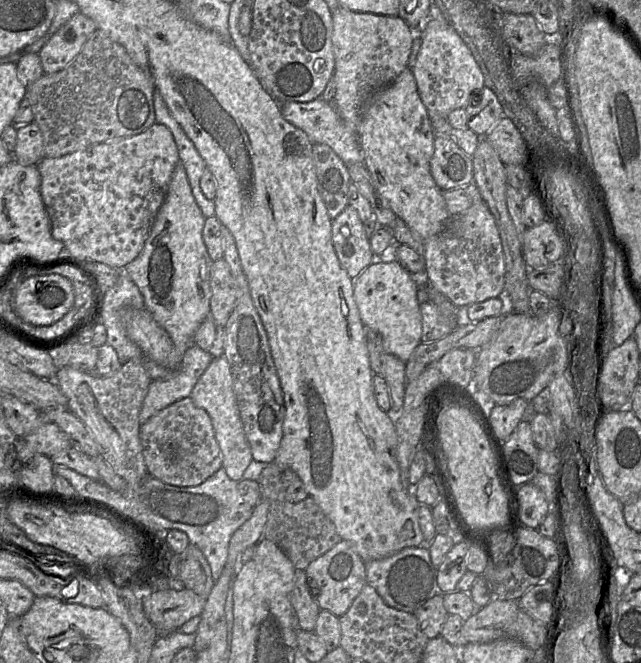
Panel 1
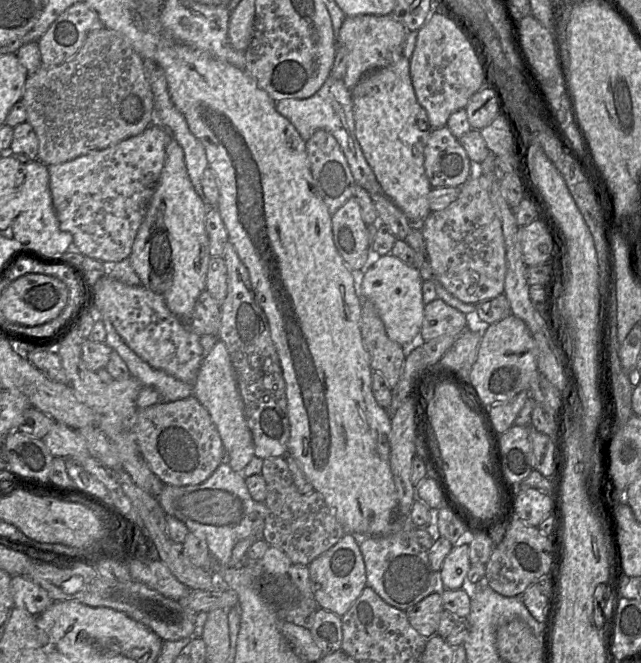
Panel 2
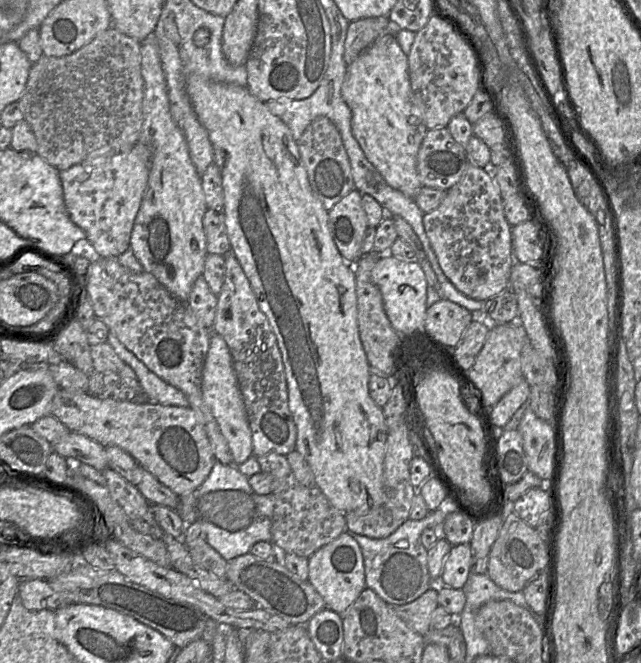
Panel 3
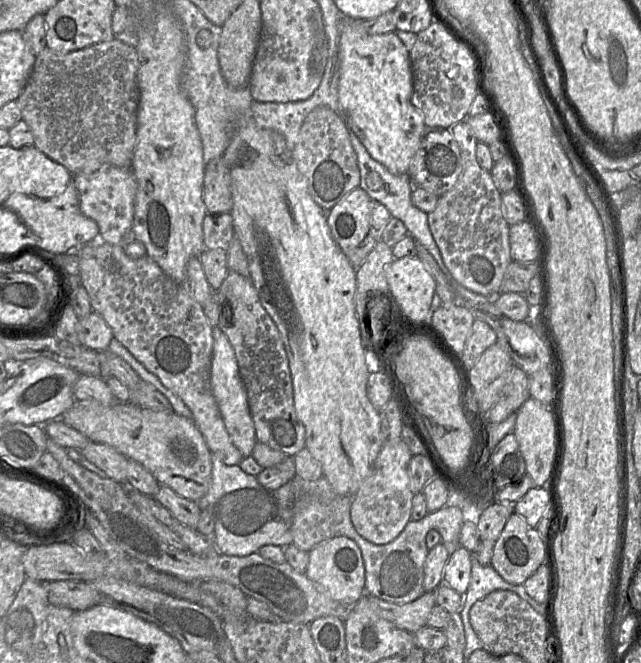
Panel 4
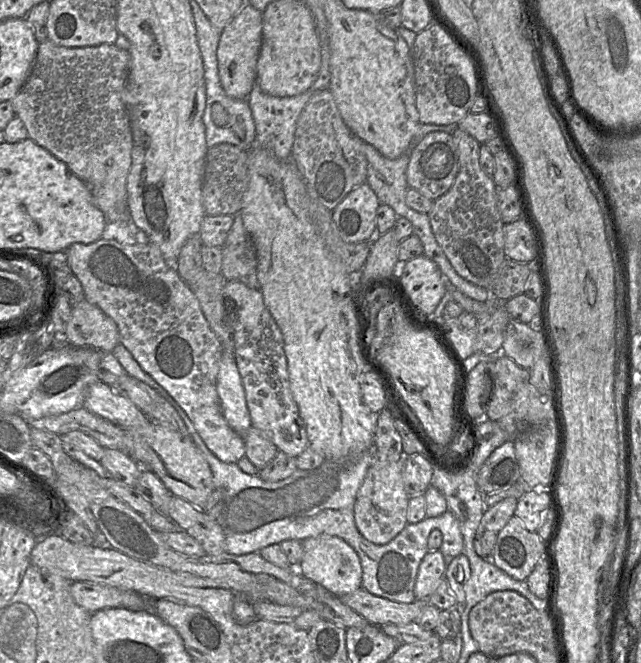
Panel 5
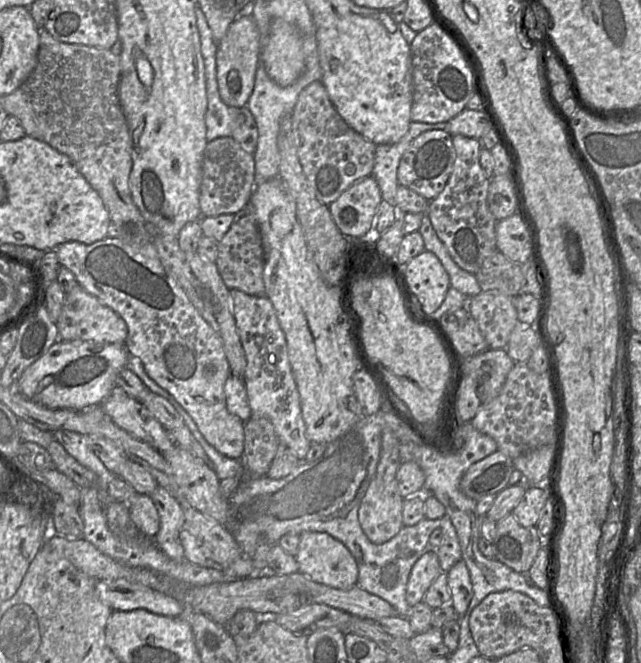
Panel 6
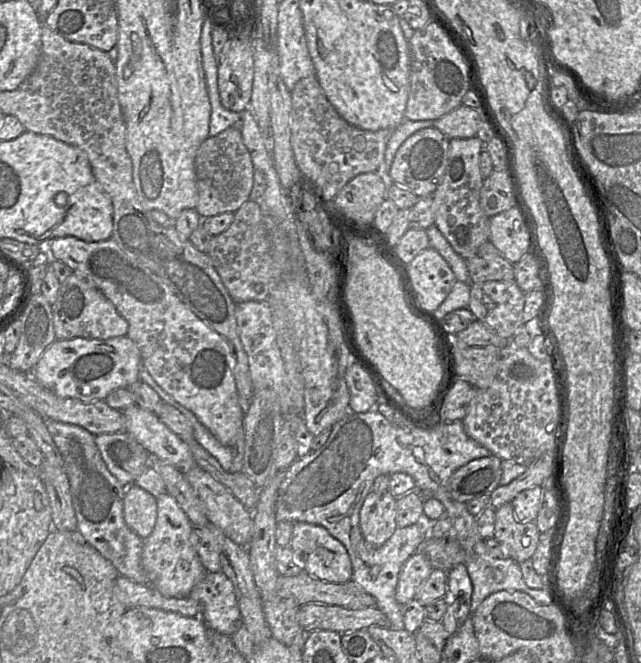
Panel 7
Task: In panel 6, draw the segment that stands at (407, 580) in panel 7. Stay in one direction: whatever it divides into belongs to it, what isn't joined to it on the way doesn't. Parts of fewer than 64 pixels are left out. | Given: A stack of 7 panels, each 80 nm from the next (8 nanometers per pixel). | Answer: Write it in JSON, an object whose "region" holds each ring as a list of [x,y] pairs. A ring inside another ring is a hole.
{"region":[[[434,549],[426,551],[413,565],[406,588],[406,601],[414,606],[423,598],[440,574],[439,558]]]}

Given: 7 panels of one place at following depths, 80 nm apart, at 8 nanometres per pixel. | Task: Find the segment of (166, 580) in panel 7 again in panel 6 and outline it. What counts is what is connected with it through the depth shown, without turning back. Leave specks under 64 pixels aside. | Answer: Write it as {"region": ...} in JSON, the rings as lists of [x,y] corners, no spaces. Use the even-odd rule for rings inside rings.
{"region":[[[160,485],[150,494],[150,497],[160,518],[160,528],[154,536],[154,542],[170,559],[186,560],[179,538],[185,522],[182,506],[172,494]]]}

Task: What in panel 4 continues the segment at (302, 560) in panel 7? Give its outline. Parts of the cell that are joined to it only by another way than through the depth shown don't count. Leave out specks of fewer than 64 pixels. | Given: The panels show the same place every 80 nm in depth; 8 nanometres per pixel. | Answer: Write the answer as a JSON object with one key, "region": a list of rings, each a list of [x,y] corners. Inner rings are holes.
{"region":[[[335,536],[314,546],[308,552],[308,565],[304,574],[331,599],[346,607],[353,606],[365,594],[365,570],[361,551],[353,540],[345,536]]]}

